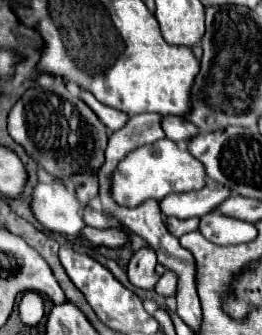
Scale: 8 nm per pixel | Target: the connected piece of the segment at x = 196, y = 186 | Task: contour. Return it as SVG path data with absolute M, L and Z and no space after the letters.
M161 139L151 145L145 145L143 149L131 151L131 155L127 155L123 159L123 163L119 163L117 171L113 173L111 191L113 191L113 199L119 205L135 207L135 205L143 203L145 199L161 201L169 193L199 191L205 185L207 185L207 173L205 173L203 165L175 141Z

